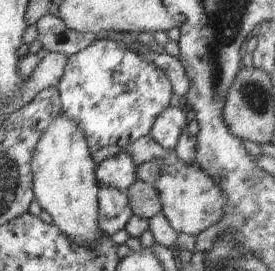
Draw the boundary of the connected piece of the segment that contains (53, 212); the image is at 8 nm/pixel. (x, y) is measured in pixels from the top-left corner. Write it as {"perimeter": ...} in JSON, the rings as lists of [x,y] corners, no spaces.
{"perimeter":[[[63,114],[53,118],[35,145],[30,165],[34,198],[52,216],[52,223],[83,248],[98,246],[105,234],[98,225],[96,163],[77,123]]]}

